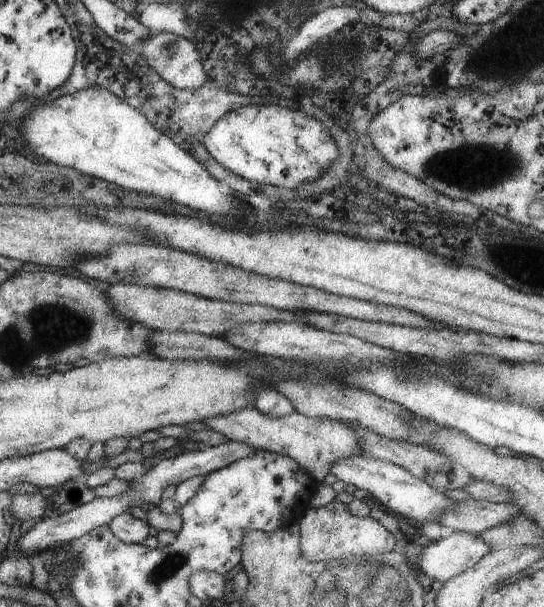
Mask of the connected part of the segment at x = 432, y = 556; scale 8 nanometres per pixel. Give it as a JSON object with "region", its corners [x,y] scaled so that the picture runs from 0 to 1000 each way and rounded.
{"region":[[[846,873],[825,875],[820,885],[778,901],[763,929],[783,951],[816,960],[864,937],[897,908],[899,896],[877,881],[860,881],[860,876]]]}

